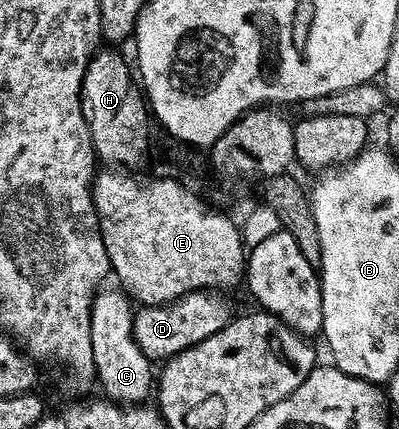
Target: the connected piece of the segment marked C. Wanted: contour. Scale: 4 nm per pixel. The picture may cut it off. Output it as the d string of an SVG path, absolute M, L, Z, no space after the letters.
M102 287L93 297L92 302L92 322L91 322L91 346L92 360L94 365L94 375L97 382L101 382L101 388L106 399L114 403L124 404L126 406L137 406L144 403L148 394L153 390L155 372L152 372L152 361L139 350L138 344L133 336L133 314L134 307L130 297L118 287Z

